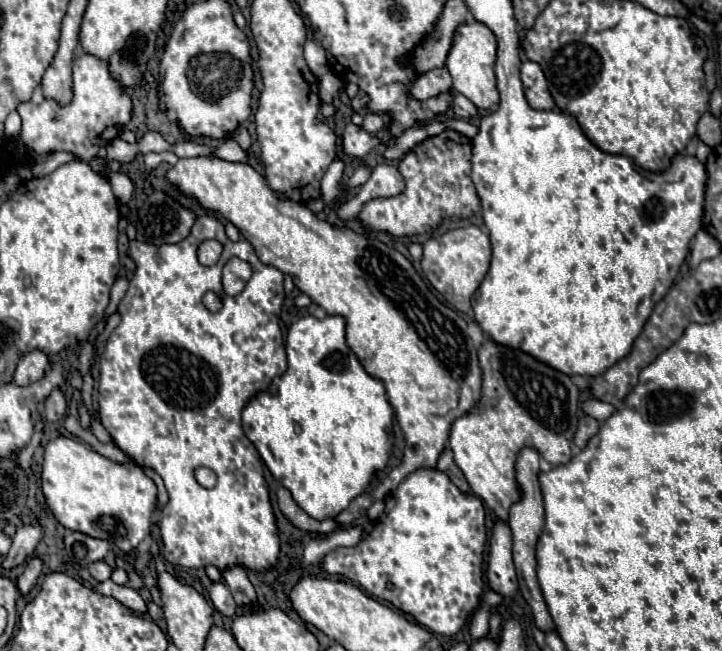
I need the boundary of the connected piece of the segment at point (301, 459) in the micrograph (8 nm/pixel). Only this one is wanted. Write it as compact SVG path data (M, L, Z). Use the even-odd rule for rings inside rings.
M307 315L303 319L299 319L297 323L293 323L289 327L289 333L287 333L287 341L285 341L285 347L287 347L287 371L283 377L277 377L271 387L263 393L259 393L255 399L251 399L251 403L243 409L243 431L247 433L247 437L253 441L253 445L257 447L259 455L263 457L265 465L269 467L269 471L273 473L273 477L291 491L295 503L311 517L315 519L331 519L335 517L337 513L345 511L353 499L357 499L359 495L365 493L367 485L371 483L373 475L381 469L387 467L389 463L389 451L393 447L393 407L389 405L387 401L387 395L385 395L385 387L381 381L373 379L365 369L363 365L359 363L359 359L355 357L355 353L347 347L345 343L345 319L335 315L335 317L325 317L325 319L317 319L313 315Z

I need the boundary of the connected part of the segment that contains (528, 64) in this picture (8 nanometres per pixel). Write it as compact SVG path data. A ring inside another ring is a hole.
M525 61L521 65L521 81L525 97L533 109L553 109L555 103L547 89L547 79L541 71L541 65L535 61Z

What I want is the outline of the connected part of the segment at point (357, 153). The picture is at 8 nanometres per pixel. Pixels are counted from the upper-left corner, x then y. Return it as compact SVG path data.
M347 123L341 135L341 145L343 145L343 153L349 157L365 157L375 145L379 143L379 139L371 137L369 133L365 133L361 127Z

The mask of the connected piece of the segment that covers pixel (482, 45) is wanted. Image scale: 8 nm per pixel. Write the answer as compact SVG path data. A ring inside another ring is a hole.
M471 21L457 29L453 47L447 55L447 69L453 77L453 91L465 95L477 109L491 111L499 105L499 91L495 79L495 57L497 55L497 39L489 27L483 23Z

